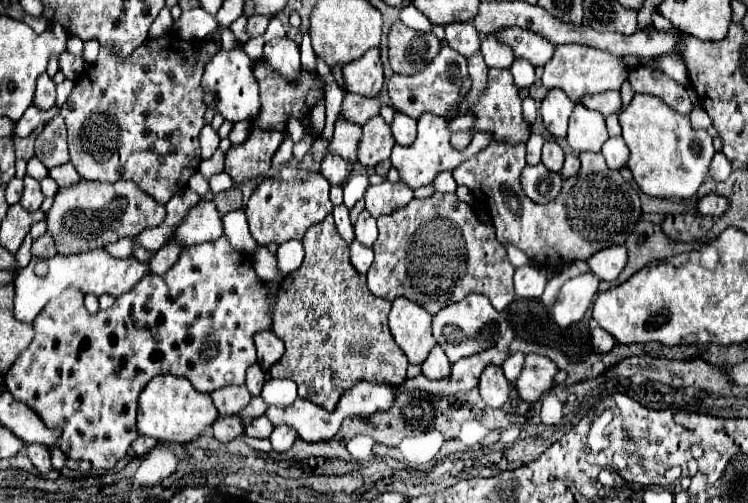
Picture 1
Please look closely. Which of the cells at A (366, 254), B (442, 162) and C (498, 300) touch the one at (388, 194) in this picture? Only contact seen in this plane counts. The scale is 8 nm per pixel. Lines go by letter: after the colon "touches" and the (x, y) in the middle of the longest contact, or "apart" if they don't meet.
A: apart
B: touches (406, 184)
C: touches (395, 209)

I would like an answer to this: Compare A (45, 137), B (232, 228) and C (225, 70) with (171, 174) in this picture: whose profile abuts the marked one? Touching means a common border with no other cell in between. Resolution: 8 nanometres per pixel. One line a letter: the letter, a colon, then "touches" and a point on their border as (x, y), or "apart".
A: touches (66, 135)
B: apart
C: touches (202, 85)

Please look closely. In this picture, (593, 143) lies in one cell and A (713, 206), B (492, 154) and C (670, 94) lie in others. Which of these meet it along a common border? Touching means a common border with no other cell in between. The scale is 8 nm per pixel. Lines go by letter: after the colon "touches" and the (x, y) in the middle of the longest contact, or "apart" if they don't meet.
A: apart
B: touches (590, 151)
C: apart

